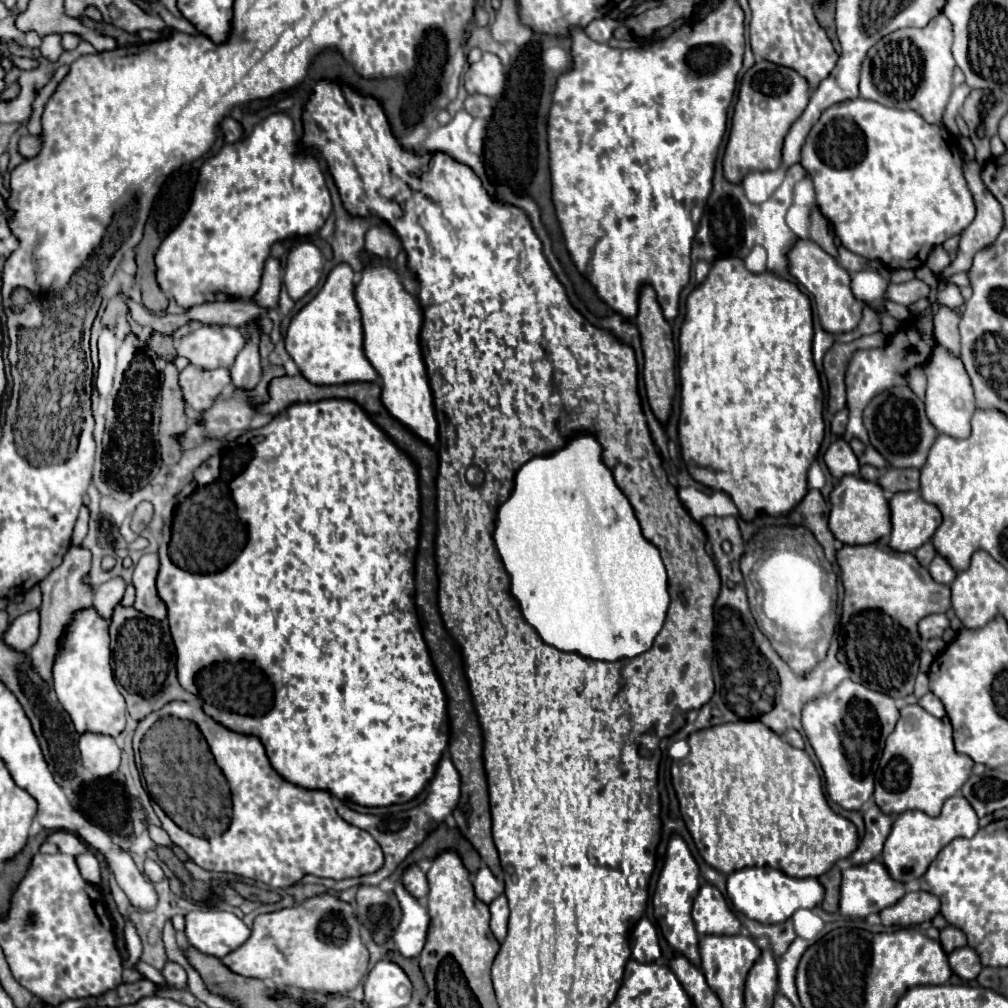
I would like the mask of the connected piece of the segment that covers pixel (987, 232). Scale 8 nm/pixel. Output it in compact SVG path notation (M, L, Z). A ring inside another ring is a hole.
M966 162L964 164L964 178L968 182L968 188L974 196L974 202L976 202L976 218L974 222L960 234L960 244L958 244L958 256L956 260L950 262L950 266L946 266L940 274L936 274L936 278L948 278L952 274L958 274L958 272L966 272L972 264L972 256L986 248L988 244L992 244L998 236L998 232L1002 230L1004 226L1004 218L1002 218L1002 208L1000 208L1000 202L992 196L992 192L988 192L988 188L984 188L984 182L980 180L980 172L982 172L982 166L978 162Z

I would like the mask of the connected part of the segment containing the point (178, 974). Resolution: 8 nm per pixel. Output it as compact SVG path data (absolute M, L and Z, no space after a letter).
M166 962L164 968L162 968L162 976L166 978L168 984L172 984L174 988L178 990L184 990L186 988L186 972L182 966L178 966L176 962Z

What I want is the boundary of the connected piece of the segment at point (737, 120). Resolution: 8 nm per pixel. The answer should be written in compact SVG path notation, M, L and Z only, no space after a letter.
M768 60L756 62L740 82L732 130L724 154L724 178L732 184L740 184L748 172L776 170L782 164L782 140L792 122L804 112L808 98L810 86L798 72L776 66Z

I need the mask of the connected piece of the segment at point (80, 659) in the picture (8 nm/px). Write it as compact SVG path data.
M96 608L76 610L58 642L54 660L54 690L62 708L70 714L76 732L100 732L118 736L126 724L126 704L116 688L110 666L110 618L102 618Z

